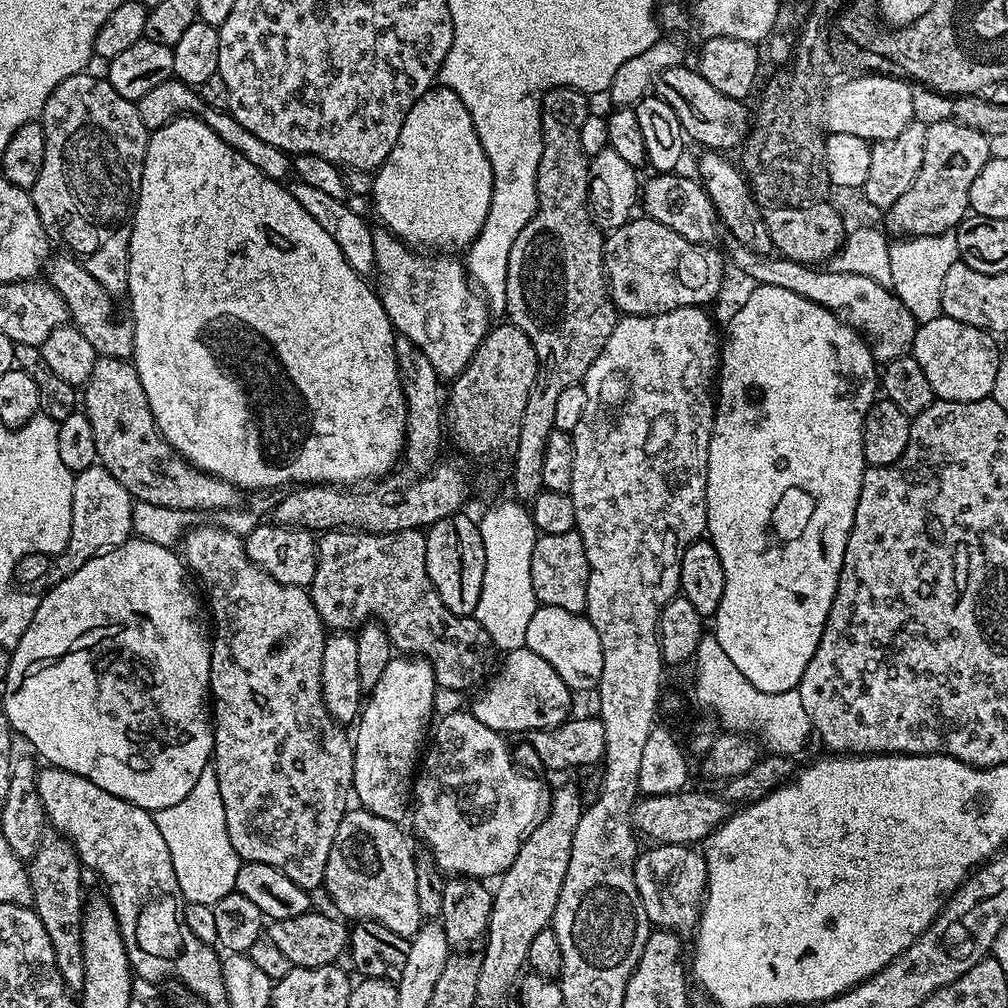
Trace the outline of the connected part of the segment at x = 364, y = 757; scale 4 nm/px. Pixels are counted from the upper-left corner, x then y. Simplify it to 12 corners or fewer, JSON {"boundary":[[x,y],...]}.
{"boundary":[[400,654],[354,728],[352,792],[397,822],[434,720],[431,664]]}

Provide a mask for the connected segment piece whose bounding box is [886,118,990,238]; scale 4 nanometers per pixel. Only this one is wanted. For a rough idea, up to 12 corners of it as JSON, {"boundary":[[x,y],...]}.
{"boundary":[[945,118],[924,129],[922,166],[887,209],[901,237],[969,215],[988,137]]}

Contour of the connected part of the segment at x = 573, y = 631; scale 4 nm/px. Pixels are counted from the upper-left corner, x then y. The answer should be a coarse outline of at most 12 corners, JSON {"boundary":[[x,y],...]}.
{"boundary":[[539,605],[525,647],[592,691],[602,644],[585,615]]}

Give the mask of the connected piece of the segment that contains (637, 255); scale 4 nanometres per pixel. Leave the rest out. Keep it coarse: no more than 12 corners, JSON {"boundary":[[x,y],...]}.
{"boundary":[[670,226],[607,233],[617,313],[708,306],[726,260]]}

